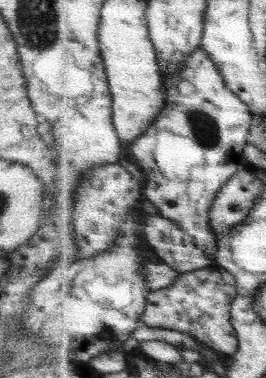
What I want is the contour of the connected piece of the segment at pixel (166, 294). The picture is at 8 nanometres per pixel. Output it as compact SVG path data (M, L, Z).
M223 266L194 270L185 273L175 286L151 291L148 308L144 310L144 323L153 328L173 328L191 334L205 346L227 358L240 350L240 338L233 324L233 303L238 297L238 281L230 270Z

